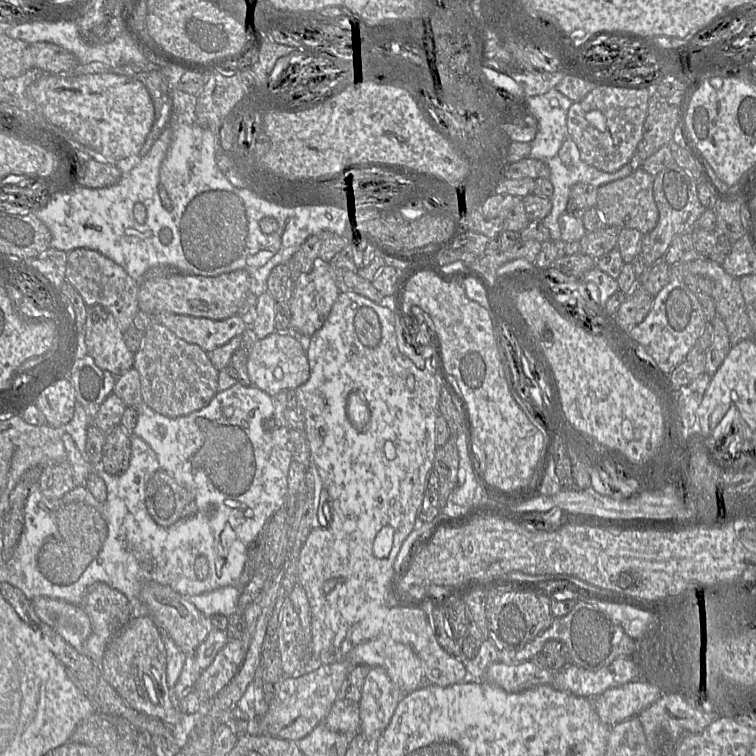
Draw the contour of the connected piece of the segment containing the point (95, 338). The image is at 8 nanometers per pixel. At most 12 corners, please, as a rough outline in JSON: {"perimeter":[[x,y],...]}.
{"perimeter":[[87,306],[85,344],[115,377],[133,367],[113,314]]}

